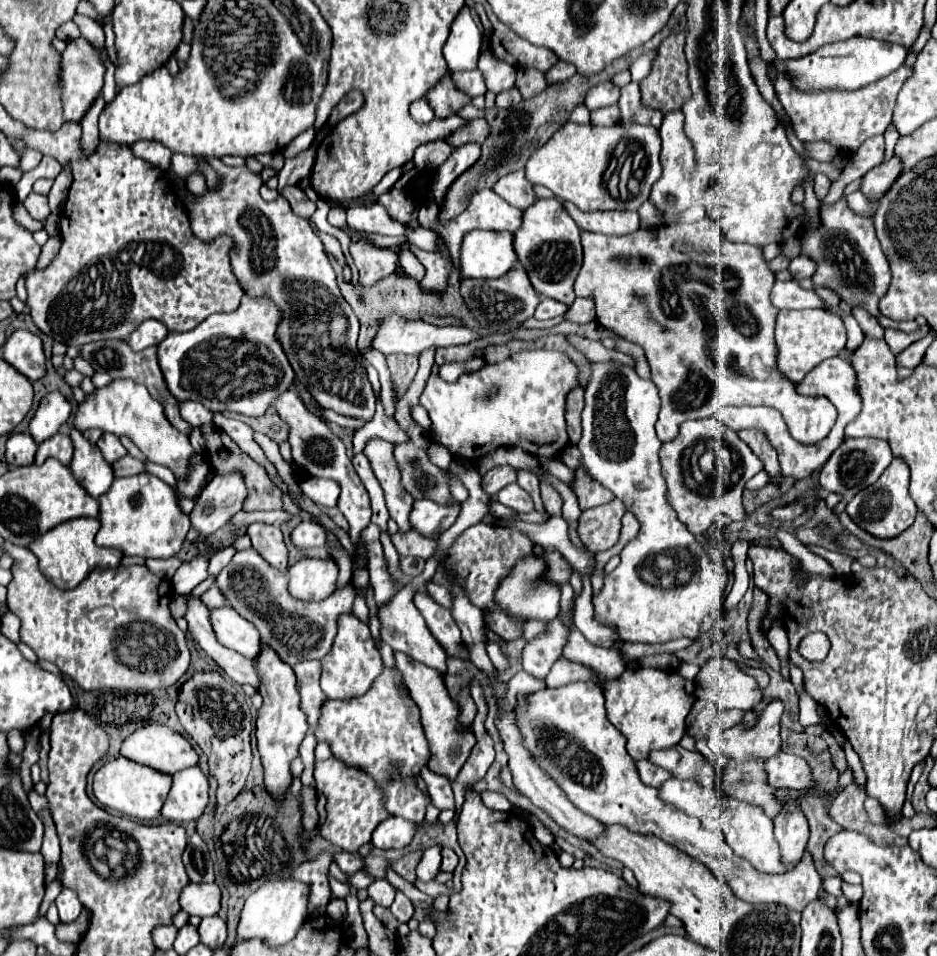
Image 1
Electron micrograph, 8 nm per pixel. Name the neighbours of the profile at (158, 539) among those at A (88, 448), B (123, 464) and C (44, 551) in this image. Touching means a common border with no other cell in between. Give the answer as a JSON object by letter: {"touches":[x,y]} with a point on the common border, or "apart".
{"A":{"touches":[107,490]},"B":{"touches":[130,475]},"C":{"touches":[105,546]}}

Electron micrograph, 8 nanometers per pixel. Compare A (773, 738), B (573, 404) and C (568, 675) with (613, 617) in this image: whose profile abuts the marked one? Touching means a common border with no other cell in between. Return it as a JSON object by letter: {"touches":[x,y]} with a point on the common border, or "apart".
{"A":"apart","B":{"touches":[582,418]},"C":"apart"}

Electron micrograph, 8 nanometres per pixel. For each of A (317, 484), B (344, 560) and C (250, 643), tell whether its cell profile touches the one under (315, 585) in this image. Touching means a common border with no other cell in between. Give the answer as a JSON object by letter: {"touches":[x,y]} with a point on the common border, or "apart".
{"A":"apart","B":{"touches":[337,574]},"C":"apart"}

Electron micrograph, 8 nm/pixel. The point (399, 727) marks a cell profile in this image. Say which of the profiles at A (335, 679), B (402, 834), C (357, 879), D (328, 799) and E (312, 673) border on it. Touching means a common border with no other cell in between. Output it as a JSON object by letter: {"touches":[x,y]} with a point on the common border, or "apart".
{"A":{"touches":[361,694]},"B":{"touches":[407,820]},"C":"apart","D":{"touches":[368,776]},"E":{"touches":[319,711]}}

